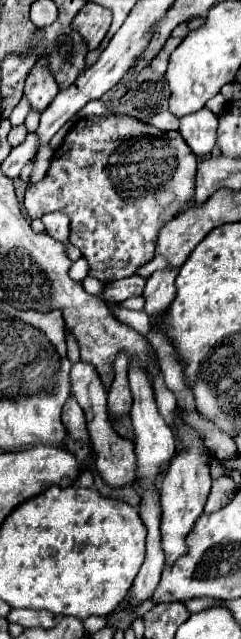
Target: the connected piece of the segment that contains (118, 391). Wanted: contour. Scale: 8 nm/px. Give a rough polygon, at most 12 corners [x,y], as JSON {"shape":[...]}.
{"shape":[[128,359],[114,361],[116,377],[108,393],[110,415],[128,415],[132,393],[128,387]]}

